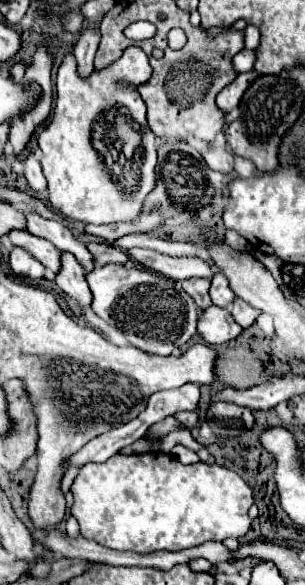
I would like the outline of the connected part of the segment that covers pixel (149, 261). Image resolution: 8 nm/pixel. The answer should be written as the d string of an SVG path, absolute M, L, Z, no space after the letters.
M131 248L127 256L129 256L131 266L143 266L171 280L187 280L193 276L211 278L215 274L215 268L211 268L201 258L191 258L191 256L171 258L167 254L159 254L155 250L145 250L145 248Z

